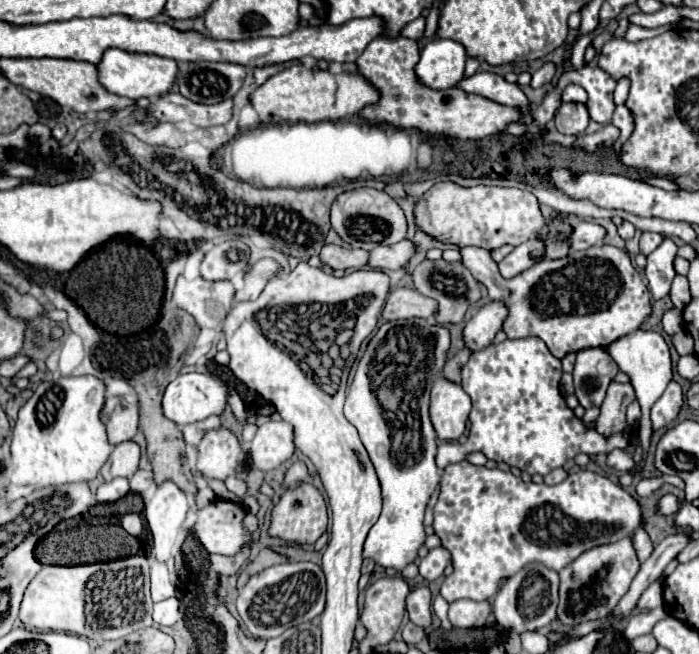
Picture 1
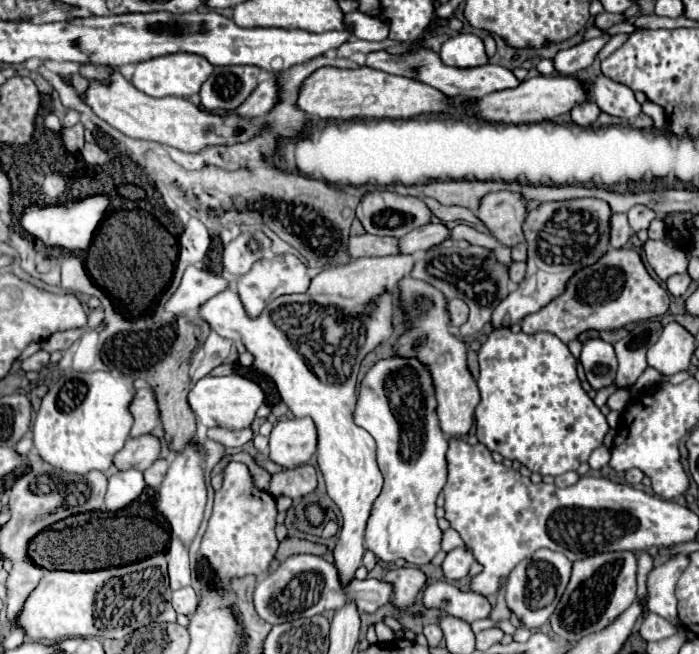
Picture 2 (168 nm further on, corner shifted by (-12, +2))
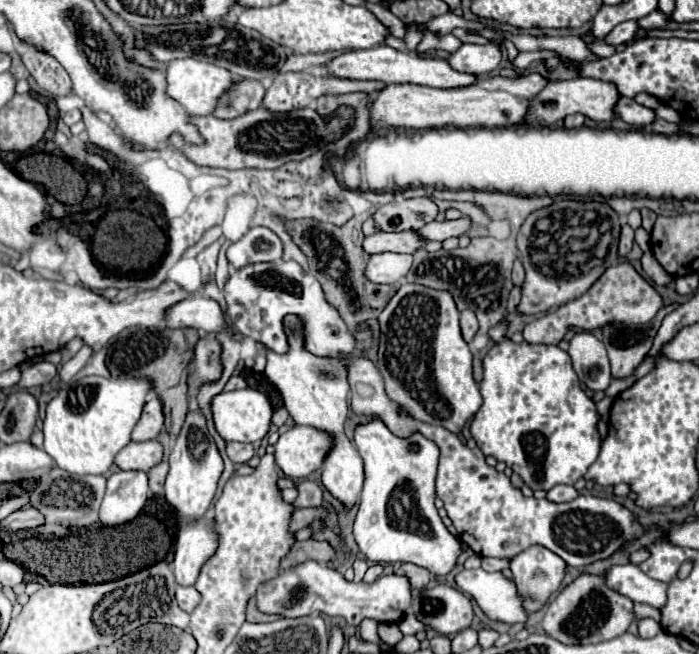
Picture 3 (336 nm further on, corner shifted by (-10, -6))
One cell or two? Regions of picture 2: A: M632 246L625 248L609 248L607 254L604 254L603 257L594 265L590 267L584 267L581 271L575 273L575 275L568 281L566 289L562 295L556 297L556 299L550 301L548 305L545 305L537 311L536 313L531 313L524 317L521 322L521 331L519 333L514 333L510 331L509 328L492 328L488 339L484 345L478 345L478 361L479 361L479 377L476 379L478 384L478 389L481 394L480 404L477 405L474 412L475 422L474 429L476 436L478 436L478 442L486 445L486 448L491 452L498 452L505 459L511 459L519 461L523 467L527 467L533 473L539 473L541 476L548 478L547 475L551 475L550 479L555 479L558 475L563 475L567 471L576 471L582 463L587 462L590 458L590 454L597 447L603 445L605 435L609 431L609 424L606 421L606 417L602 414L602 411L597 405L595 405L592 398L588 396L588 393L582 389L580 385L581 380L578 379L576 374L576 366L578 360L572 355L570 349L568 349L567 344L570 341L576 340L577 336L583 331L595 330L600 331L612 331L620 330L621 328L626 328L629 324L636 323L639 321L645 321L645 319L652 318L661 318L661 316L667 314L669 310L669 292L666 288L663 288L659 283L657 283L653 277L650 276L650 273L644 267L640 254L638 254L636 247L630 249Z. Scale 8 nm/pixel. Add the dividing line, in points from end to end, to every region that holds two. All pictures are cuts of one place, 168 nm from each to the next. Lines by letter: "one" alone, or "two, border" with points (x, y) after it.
A: two, border (521, 331), (529, 333), (539, 331), (552, 332), (566, 344)

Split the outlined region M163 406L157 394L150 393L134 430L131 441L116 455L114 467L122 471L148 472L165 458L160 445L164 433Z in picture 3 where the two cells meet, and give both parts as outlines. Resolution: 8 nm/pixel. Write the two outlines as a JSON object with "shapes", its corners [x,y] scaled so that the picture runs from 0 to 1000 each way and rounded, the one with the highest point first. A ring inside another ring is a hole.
{"shapes":[[[[215,601],[192,657],[187,662],[187,674],[206,676],[229,671],[235,662],[233,621],[225,602]]],[[[229,671],[206,676],[186,674],[166,696],[163,714],[175,720],[212,722],[236,700]]]]}

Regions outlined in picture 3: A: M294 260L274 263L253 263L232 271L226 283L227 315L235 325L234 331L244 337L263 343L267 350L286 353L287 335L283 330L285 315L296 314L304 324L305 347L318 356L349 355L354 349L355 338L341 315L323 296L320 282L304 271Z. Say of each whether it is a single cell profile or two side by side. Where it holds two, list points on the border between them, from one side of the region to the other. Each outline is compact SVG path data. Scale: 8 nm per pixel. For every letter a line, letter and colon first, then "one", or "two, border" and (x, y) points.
A: one

